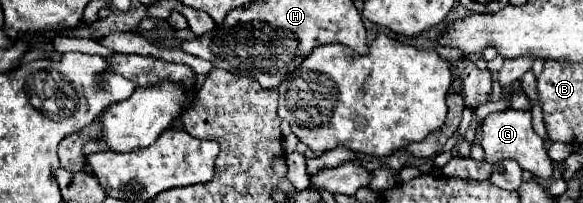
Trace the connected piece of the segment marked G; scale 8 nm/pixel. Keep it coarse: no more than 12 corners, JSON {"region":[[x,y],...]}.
{"region":[[507,108],[483,120],[487,162],[513,158],[537,178],[553,160],[529,110]]}

